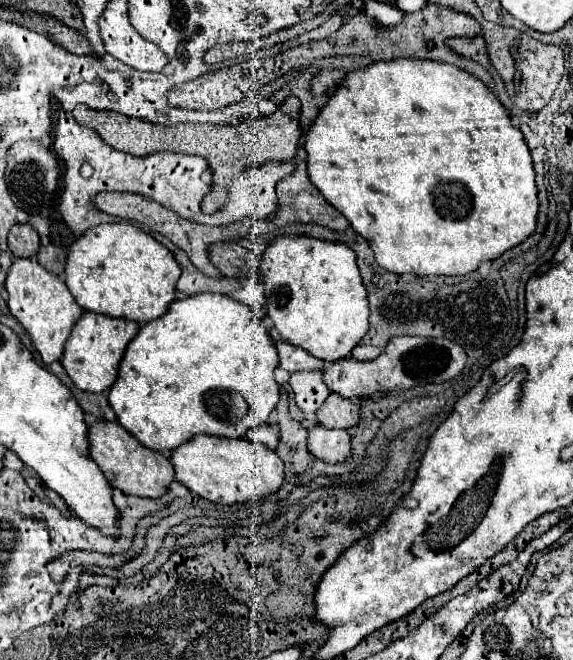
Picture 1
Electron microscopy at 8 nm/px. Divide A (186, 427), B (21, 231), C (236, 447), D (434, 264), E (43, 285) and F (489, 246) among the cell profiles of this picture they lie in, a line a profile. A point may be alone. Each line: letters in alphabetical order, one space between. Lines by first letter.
A
B
C
D F
E

